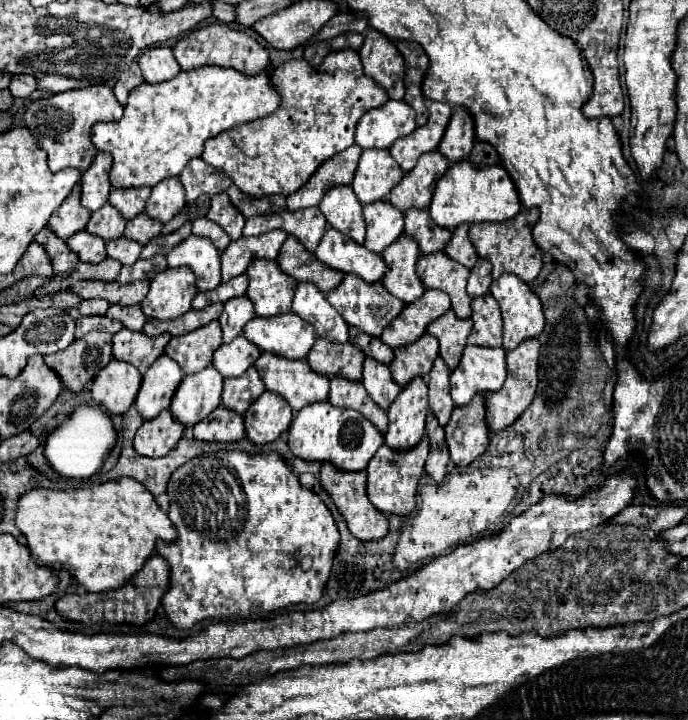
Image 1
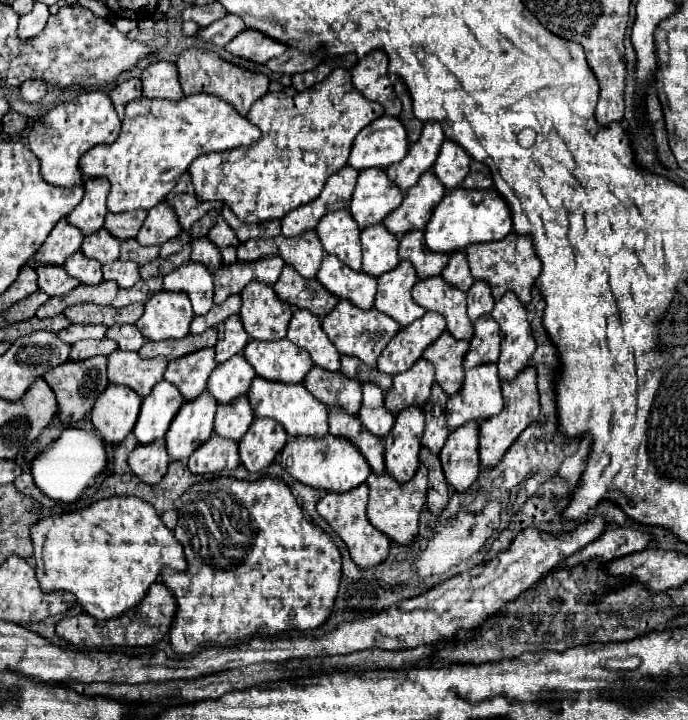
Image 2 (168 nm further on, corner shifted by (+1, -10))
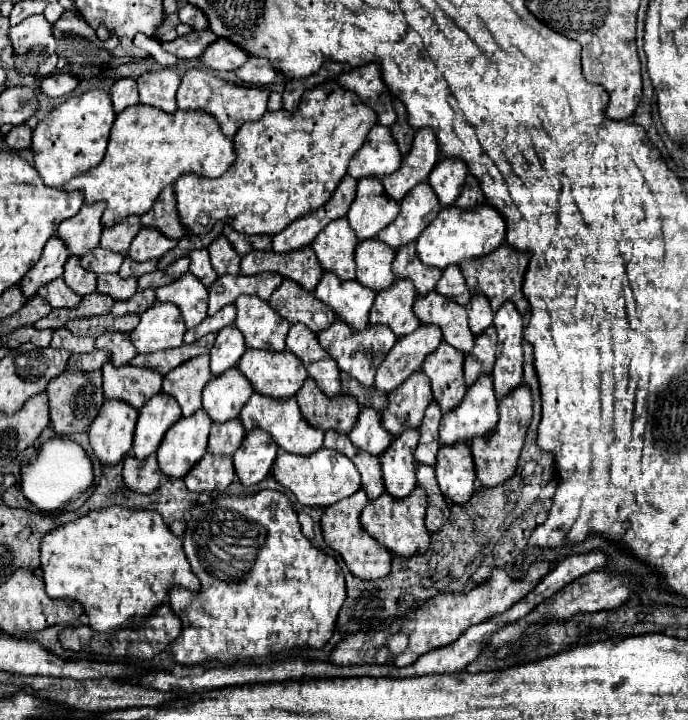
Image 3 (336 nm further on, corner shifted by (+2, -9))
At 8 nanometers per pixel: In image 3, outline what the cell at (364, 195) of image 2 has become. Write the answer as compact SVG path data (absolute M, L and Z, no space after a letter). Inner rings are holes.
M377 177L359 179L355 201L347 213L351 229L359 241L377 237L399 215L399 203L385 195L383 183Z

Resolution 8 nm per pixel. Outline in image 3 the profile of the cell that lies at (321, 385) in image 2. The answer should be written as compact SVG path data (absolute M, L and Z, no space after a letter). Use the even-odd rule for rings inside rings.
M311 377L297 393L297 401L301 413L305 413L305 419L311 425L321 429L335 429L339 433L349 433L353 429L361 409L359 403L345 393L329 397Z

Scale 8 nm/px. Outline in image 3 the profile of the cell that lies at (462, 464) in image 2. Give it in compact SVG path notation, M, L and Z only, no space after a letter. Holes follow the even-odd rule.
M467 443L441 447L437 453L437 483L441 493L453 503L465 503L473 495L475 461Z

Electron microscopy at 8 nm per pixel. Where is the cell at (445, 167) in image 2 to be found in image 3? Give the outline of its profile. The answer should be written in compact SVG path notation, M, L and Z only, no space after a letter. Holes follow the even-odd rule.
M441 157L433 167L433 171L429 173L427 181L433 187L439 203L447 207L447 205L453 205L455 199L459 197L465 177L467 177L467 167L461 159Z

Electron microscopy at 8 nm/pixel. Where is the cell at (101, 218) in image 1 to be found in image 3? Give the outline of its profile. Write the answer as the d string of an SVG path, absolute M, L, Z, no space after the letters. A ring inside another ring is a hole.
M95 247L93 251L87 251L81 257L81 267L85 267L87 271L93 271L97 275L117 273L121 263L123 263L123 255L117 255L109 249L101 249L101 247Z

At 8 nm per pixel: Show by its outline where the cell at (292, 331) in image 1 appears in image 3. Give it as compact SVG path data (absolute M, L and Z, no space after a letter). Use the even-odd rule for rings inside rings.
M247 349L239 359L239 371L261 395L285 399L295 395L307 379L305 367L297 355L285 351Z

